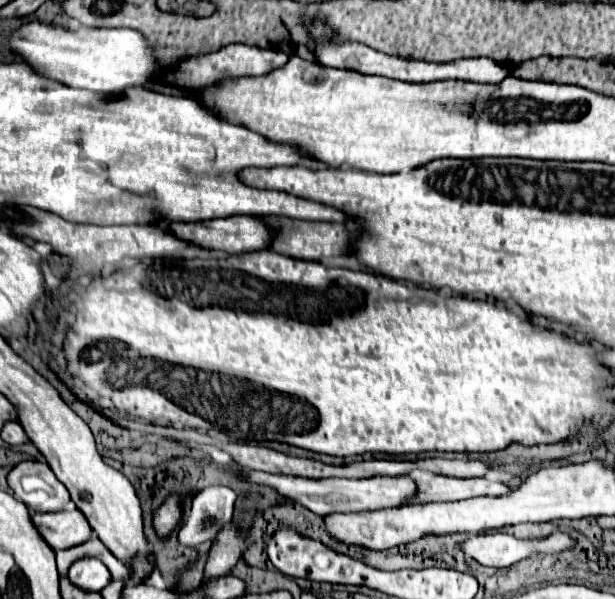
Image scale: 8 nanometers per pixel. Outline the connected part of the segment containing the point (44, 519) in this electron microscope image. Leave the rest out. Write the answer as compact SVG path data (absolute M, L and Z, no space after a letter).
M78 509L40 513L40 515L34 515L32 521L54 551L80 545L88 541L92 535L92 527L88 525L84 513L80 513Z

